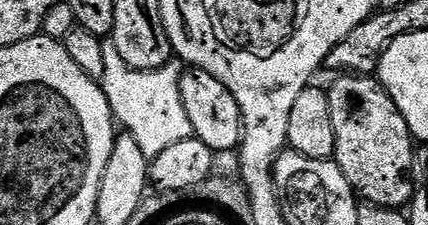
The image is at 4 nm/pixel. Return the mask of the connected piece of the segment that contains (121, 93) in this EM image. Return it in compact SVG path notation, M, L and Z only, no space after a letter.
M103 40L104 47L104 79L101 87L108 99L108 107L112 111L115 122L125 132L140 143L140 151L148 159L160 155L160 151L172 147L172 143L180 143L194 136L192 123L188 123L188 114L184 112L184 102L180 99L180 79L184 72L181 60L172 59L164 67L152 71L140 71L128 67L124 59L120 59L120 51L116 51L113 40Z

